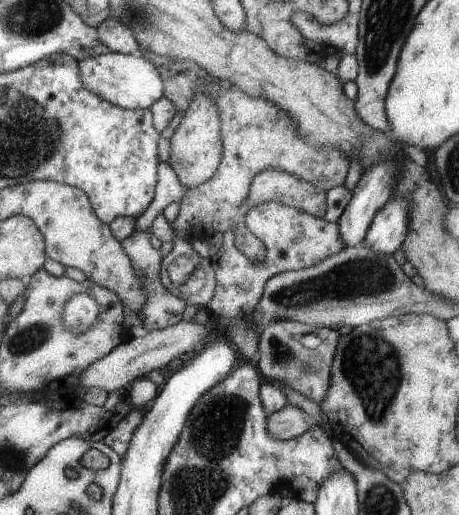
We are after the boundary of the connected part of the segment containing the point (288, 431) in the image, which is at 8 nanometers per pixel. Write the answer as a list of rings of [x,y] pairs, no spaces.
[[[287,404],[281,410],[267,414],[268,433],[280,441],[303,434],[312,423],[312,420],[295,405]]]

